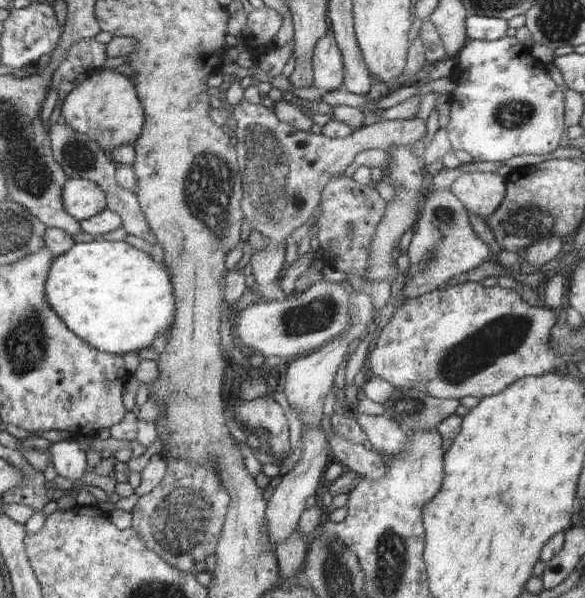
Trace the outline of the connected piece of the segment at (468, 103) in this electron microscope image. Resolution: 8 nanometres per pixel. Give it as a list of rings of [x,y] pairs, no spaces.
[[[505,36],[495,41],[469,38],[456,53],[457,63],[452,80],[457,88],[448,95],[451,105],[446,126],[452,149],[466,151],[478,161],[505,161],[515,155],[545,155],[559,147],[565,131],[565,95],[551,79],[545,62],[531,55],[519,55],[521,45],[515,36]]]

